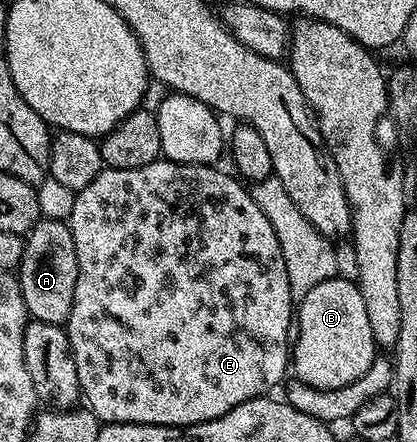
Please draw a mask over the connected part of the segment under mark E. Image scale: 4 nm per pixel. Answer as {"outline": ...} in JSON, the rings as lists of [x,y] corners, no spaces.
{"outline":[[[159,160],[144,168],[102,169],[88,188],[74,195],[74,207],[68,219],[76,244],[78,279],[72,312],[68,319],[70,347],[76,360],[76,372],[82,385],[82,398],[99,423],[135,422],[153,426],[191,426],[224,416],[250,398],[263,397],[278,381],[287,377],[292,362],[292,295],[288,268],[280,252],[280,240],[260,212],[249,189],[233,173],[225,174],[214,164]]]}

